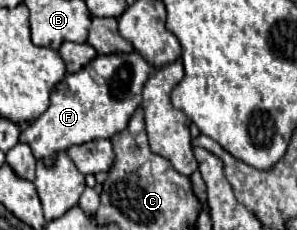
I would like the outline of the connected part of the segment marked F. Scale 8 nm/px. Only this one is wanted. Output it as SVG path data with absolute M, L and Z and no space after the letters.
M139 51L131 53L109 53L109 55L97 55L89 65L85 65L77 73L67 73L63 81L55 87L51 93L51 105L47 111L37 117L33 123L23 127L19 141L27 143L37 159L51 159L55 151L65 151L71 145L79 145L91 139L111 139L115 133L123 131L127 127L127 119L133 115L135 107L141 103L141 89L151 73L151 65L145 61L145 57Z

